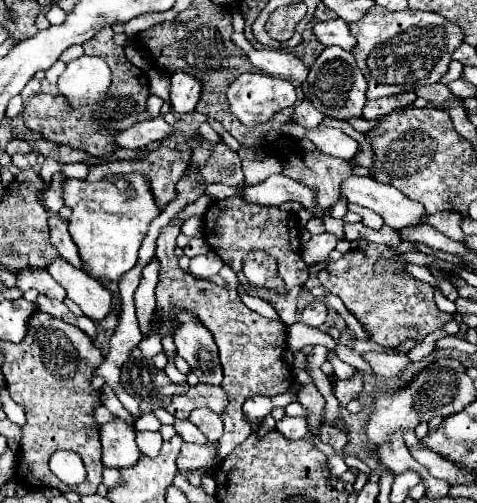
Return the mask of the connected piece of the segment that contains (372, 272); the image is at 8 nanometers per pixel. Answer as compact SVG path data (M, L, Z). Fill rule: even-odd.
M371 243L365 251L351 249L339 261L329 261L317 275L321 285L337 295L345 307L357 317L369 339L379 345L399 345L408 339L421 342L435 329L453 319L451 313L441 313L433 301L433 287L407 275L385 275L383 267L405 267L405 263L393 261L397 253L391 247Z

